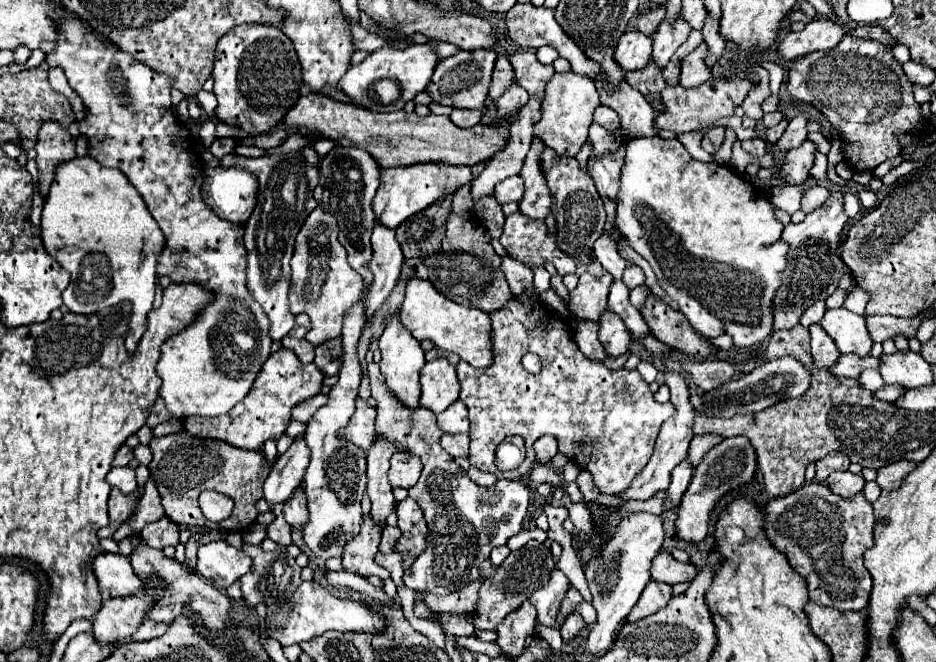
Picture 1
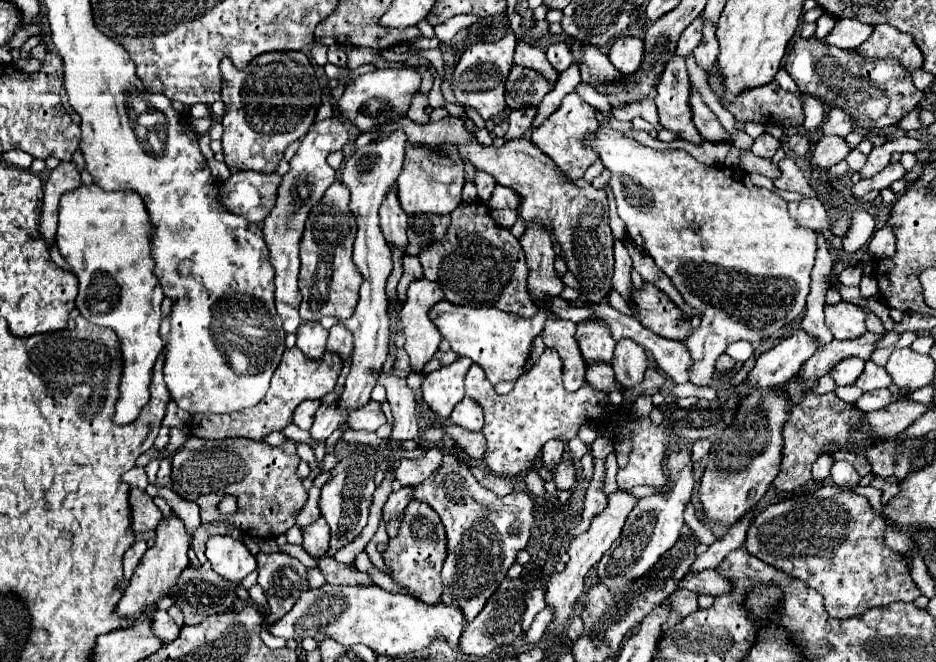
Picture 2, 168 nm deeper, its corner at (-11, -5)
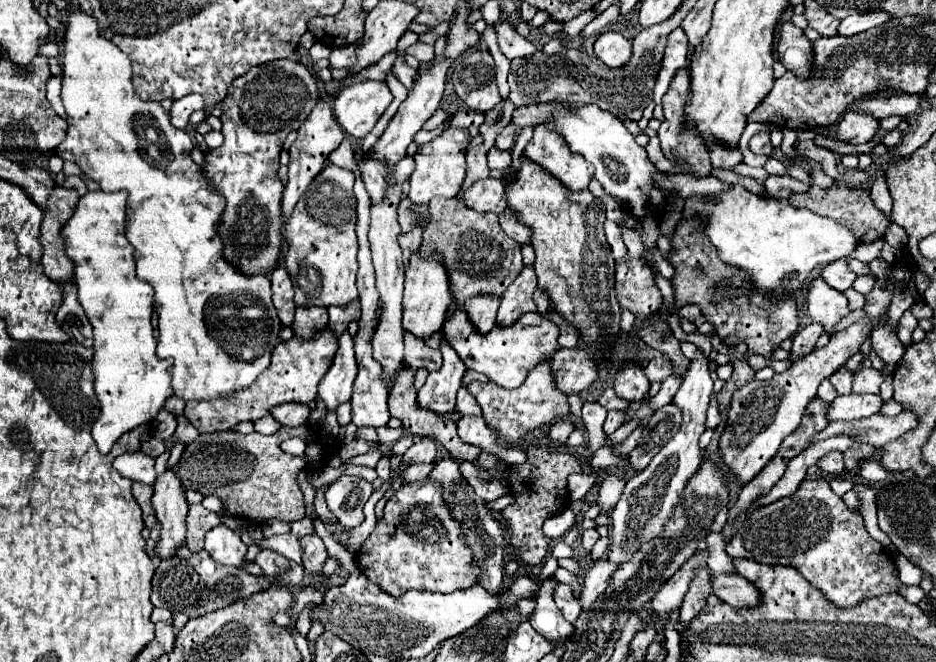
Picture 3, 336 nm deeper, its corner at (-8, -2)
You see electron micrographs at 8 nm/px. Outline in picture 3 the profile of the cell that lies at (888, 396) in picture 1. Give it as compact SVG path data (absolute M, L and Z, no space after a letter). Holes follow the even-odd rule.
M849 393L849 395L839 395L829 411L827 417L829 421L853 421L853 419L861 419L861 417L871 417L873 413L879 413L883 401L879 395L861 395L861 393Z

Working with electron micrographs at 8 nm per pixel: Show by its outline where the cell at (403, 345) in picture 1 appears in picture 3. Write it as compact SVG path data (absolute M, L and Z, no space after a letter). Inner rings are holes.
M413 253L409 269L405 271L405 293L403 293L403 329L419 339L431 337L435 331L441 331L441 325L445 321L445 313L451 305L451 293L449 293L449 279L447 271L441 267L437 257L421 259L417 253Z

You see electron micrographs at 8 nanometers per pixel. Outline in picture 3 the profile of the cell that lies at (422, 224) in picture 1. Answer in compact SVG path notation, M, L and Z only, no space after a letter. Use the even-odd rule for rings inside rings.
M403 199L399 205L399 225L401 233L409 233L413 227L425 229L427 223L427 207L425 205L415 205L409 199Z

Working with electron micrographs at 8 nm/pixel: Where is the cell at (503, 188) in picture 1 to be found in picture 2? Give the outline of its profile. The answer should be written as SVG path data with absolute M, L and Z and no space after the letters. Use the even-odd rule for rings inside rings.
M496 186L490 200L486 202L490 210L502 210L502 208L518 208L518 198L514 196L514 192L510 192L510 188L504 186Z

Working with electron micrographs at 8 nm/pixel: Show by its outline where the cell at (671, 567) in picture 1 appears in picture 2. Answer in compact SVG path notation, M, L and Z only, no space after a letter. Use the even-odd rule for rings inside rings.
M716 570L712 572L698 572L696 576L688 576L684 580L684 588L694 590L696 594L710 594L710 596L722 596L732 592L732 582L726 580Z

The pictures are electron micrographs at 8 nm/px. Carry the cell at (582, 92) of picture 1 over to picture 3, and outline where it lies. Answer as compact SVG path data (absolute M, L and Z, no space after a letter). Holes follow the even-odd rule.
M545 123L537 125L523 153L531 161L537 161L541 167L549 169L551 175L573 191L585 189L593 175L593 165L589 165L589 161L585 161L579 153L573 153L559 133L545 129Z

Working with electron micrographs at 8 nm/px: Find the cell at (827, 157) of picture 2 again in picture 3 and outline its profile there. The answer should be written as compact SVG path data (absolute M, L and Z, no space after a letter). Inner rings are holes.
M845 113L835 129L837 139L843 143L867 143L877 133L879 121L871 115L859 113Z

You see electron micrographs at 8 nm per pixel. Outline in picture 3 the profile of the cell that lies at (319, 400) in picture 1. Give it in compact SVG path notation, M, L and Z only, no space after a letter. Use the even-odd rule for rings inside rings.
M277 405L271 409L271 415L287 427L301 427L305 425L307 417L309 417L309 407L307 405Z

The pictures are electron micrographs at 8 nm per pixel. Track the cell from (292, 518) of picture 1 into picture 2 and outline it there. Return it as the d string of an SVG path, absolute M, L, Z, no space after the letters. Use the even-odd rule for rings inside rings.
M324 518L316 520L314 524L302 528L304 532L304 542L302 548L312 556L312 558L324 558L328 556L330 548L330 528Z

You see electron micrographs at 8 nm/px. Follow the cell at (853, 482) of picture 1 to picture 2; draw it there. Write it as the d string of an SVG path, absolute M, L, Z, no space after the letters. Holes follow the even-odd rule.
M834 460L832 468L830 468L830 476L834 480L836 486L842 486L842 488L854 488L858 486L860 482L860 476L858 472L854 470L854 466L846 460Z

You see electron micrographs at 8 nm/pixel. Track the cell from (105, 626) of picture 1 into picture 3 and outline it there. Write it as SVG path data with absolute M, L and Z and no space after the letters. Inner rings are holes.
M165 471L157 479L151 505L161 525L161 539L155 545L155 555L159 559L175 557L177 549L185 543L185 517L189 507L175 471Z

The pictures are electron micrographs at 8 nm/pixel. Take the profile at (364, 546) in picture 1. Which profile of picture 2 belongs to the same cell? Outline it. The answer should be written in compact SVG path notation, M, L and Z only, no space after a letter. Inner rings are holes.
M404 486L398 492L392 492L384 504L384 522L398 518L398 514L404 512L404 508L410 504L414 494L414 486Z

